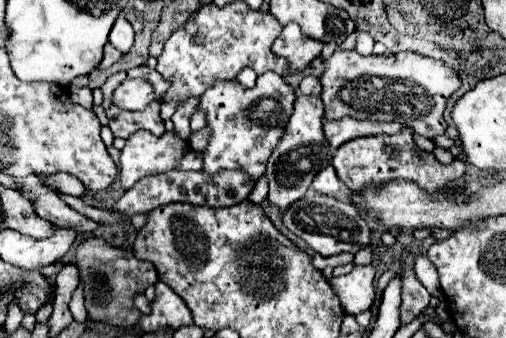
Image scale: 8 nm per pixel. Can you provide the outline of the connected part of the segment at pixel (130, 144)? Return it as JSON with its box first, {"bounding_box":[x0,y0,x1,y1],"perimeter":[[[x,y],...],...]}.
{"bounding_box":[121,131,189,191],"perimeter":[[[149,131],[133,133],[121,149],[121,187],[127,191],[145,175],[175,169],[187,151],[189,143],[179,139],[173,131],[167,131],[161,137],[155,137]]]}

